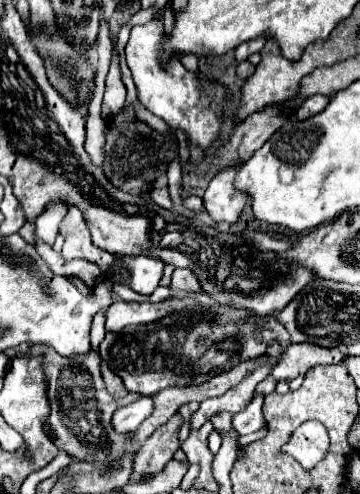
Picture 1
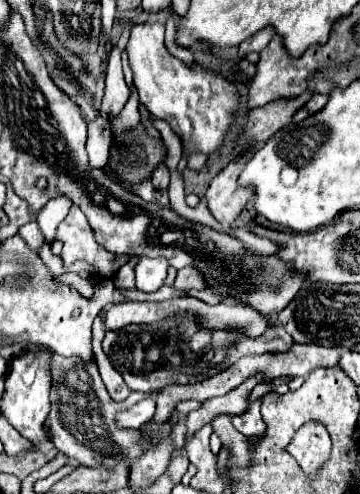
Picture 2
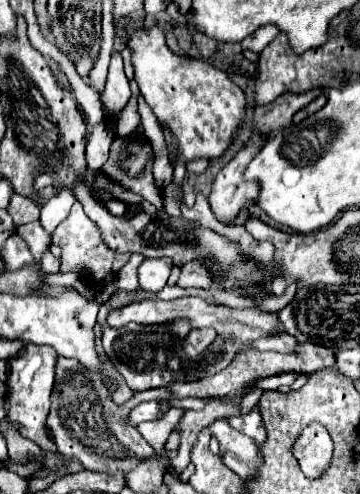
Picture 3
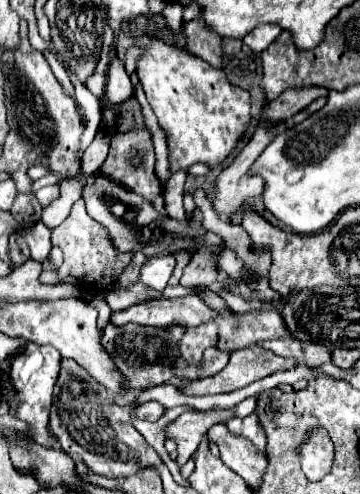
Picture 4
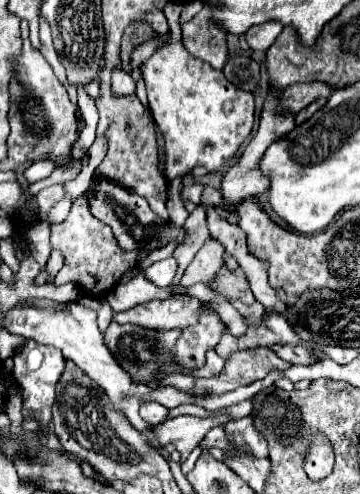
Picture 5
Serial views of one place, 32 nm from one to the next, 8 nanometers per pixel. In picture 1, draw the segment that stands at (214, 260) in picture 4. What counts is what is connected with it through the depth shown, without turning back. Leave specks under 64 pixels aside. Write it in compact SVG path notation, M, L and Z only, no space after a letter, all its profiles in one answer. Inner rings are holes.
M176 270L172 276L170 288L172 290L192 290L192 292L202 290L202 286L200 286L200 282L192 270Z

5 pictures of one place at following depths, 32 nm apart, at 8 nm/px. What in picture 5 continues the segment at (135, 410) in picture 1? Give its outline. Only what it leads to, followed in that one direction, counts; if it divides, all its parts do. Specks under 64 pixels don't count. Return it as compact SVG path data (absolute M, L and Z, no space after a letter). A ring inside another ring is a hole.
M146 402L140 408L140 416L148 422L148 424L160 424L168 420L168 408L158 404L158 402Z

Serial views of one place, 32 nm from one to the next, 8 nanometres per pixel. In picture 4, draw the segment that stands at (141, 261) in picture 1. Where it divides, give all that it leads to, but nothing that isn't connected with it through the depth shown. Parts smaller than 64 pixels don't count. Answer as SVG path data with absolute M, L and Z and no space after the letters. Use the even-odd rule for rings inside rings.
M172 256L148 260L140 270L140 280L156 290L164 290L168 286L172 272L174 272L174 266L176 266L176 260Z

